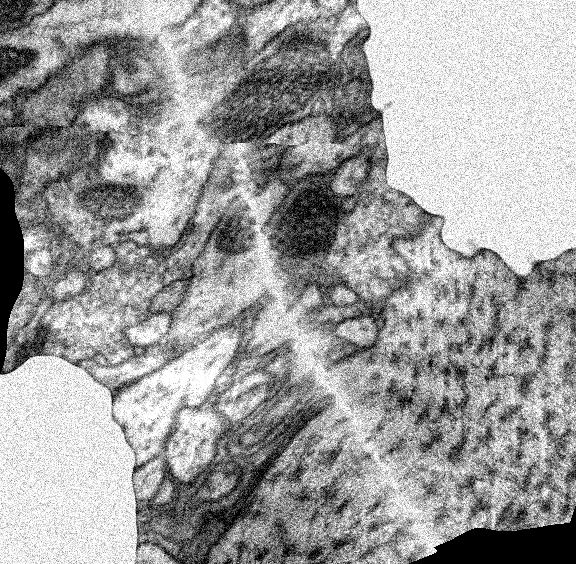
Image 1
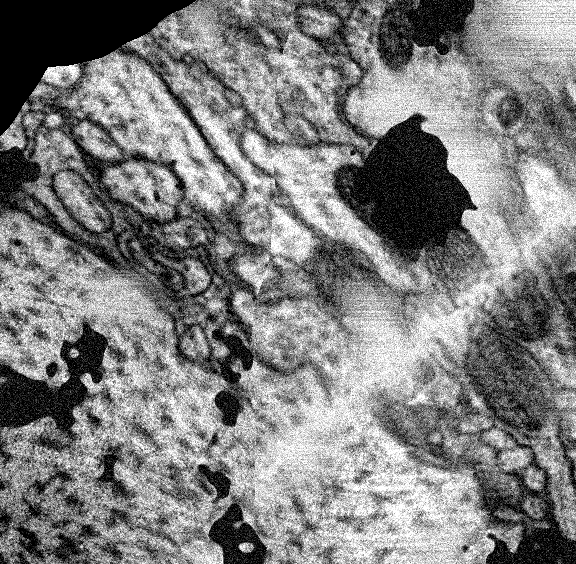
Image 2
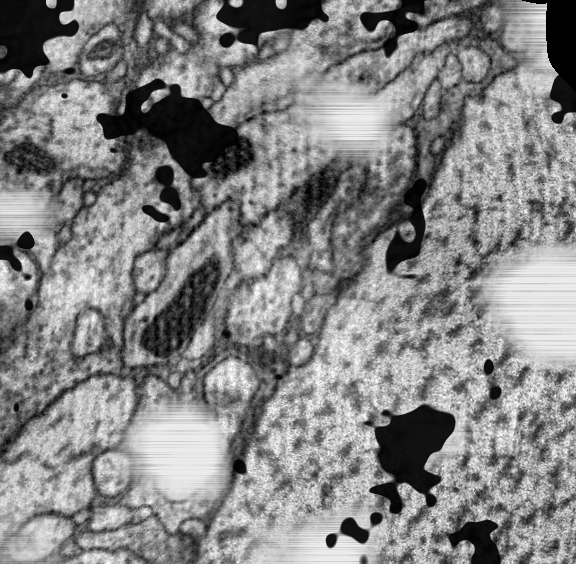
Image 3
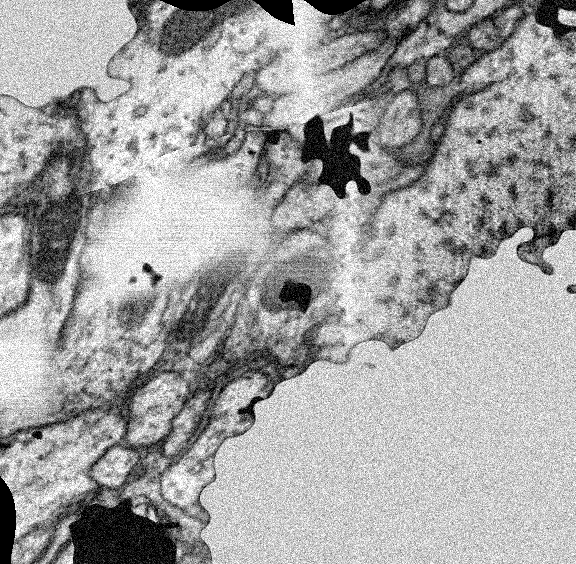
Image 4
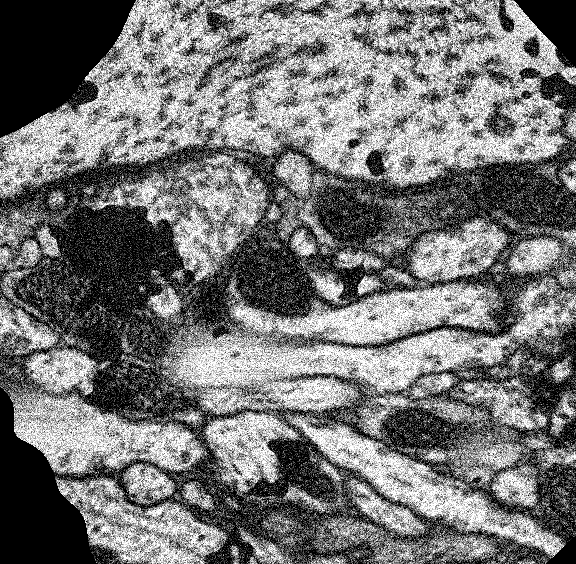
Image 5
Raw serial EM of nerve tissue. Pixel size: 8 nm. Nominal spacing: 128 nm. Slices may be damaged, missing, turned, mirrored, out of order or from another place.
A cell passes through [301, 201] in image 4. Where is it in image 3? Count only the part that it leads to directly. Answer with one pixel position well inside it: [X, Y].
[253, 255]

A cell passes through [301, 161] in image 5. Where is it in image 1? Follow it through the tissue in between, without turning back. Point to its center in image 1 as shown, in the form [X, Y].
[364, 331]

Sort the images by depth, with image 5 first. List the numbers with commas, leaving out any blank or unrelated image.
5, 1, 2, 3, 4

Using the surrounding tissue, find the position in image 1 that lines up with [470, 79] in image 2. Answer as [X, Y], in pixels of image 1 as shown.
[87, 101]

